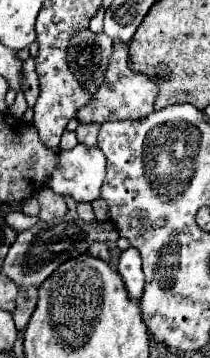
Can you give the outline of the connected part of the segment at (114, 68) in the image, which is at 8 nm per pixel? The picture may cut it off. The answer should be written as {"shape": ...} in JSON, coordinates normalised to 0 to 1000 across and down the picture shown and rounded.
{"shape":[[[533,109],[543,142],[524,154],[514,193],[495,198],[486,237],[467,243],[457,265],[429,277],[419,293],[400,293],[371,316],[362,332],[371,344],[495,344],[495,338],[590,338],[590,332],[676,332],[733,310],[733,277],[752,265],[752,243],[667,204],[638,204],[600,182],[610,159],[610,120],[581,109]]]}

